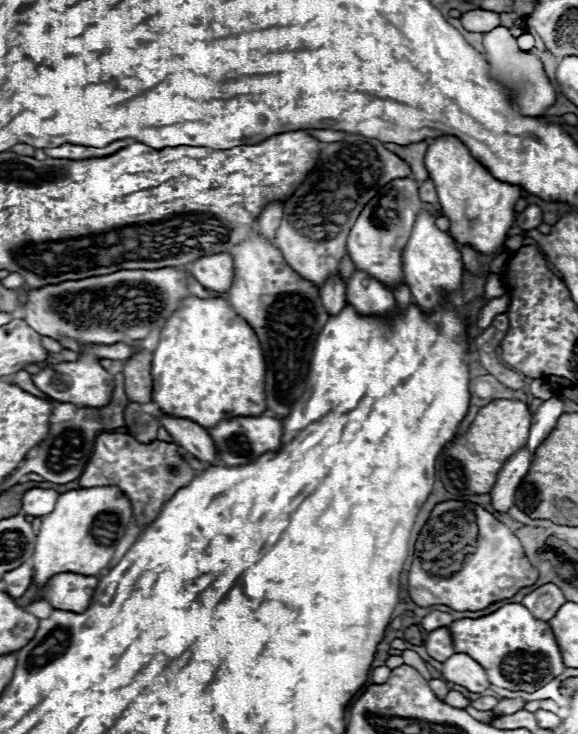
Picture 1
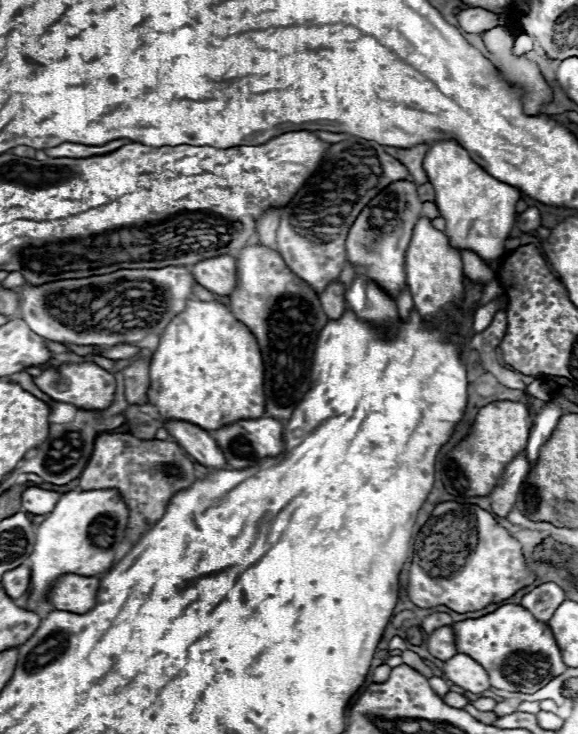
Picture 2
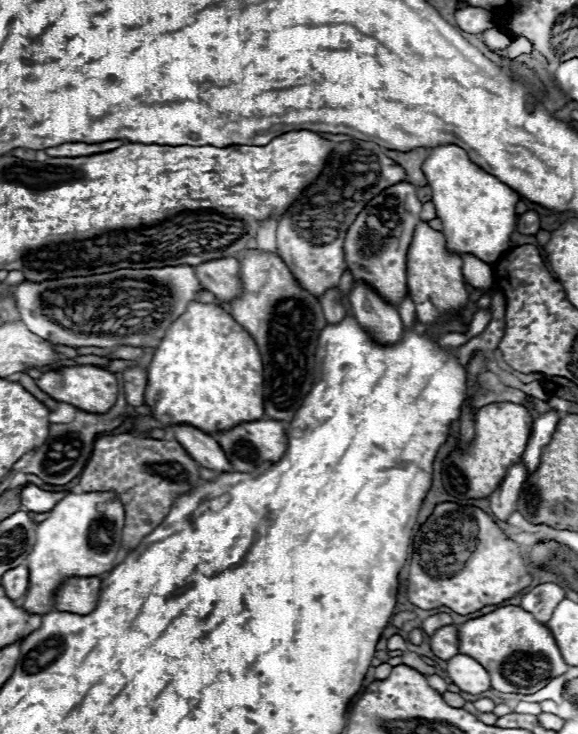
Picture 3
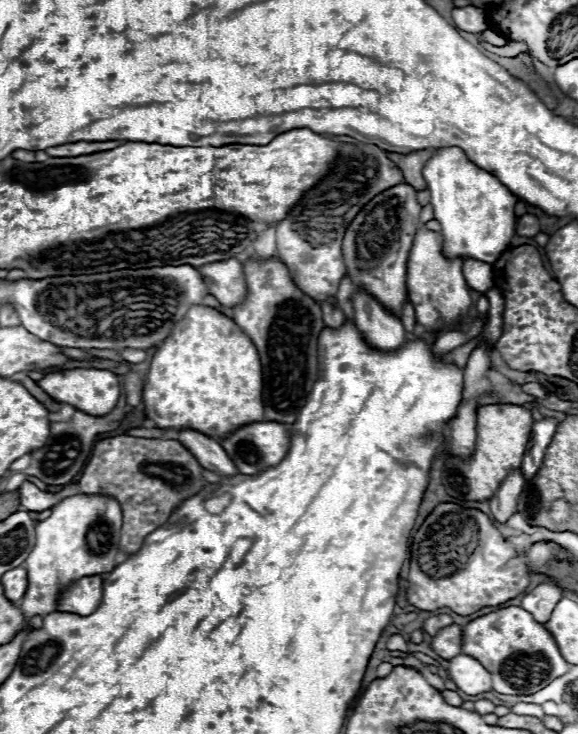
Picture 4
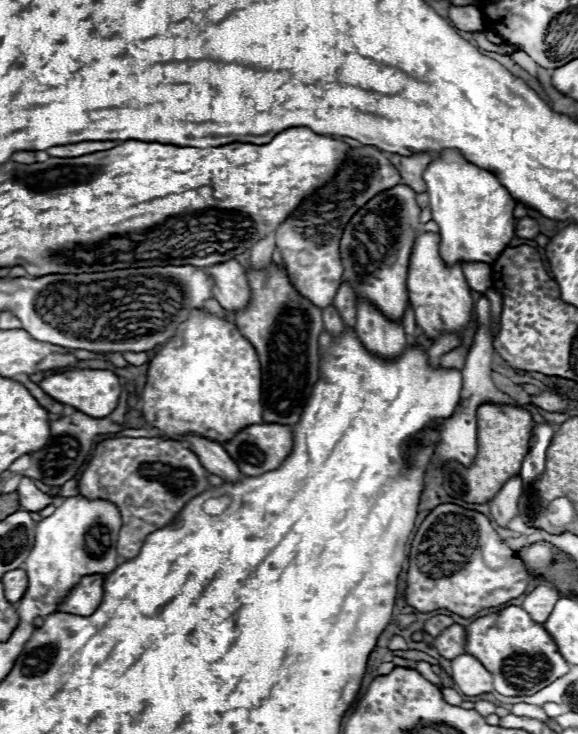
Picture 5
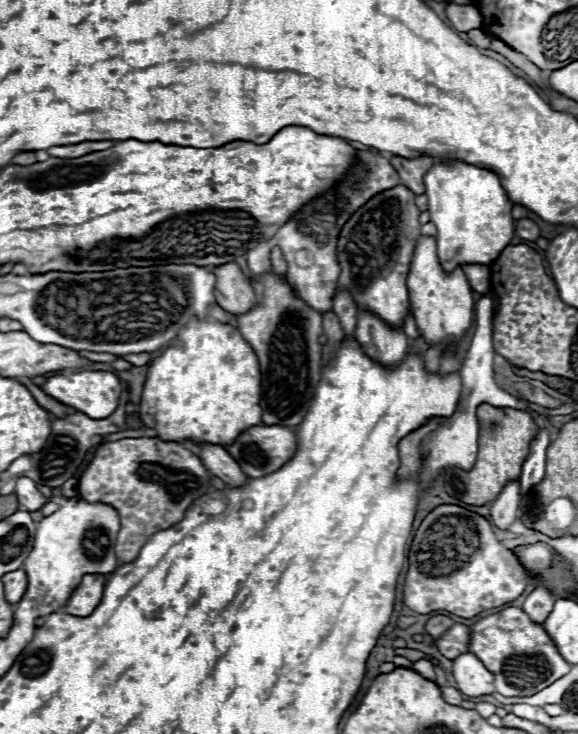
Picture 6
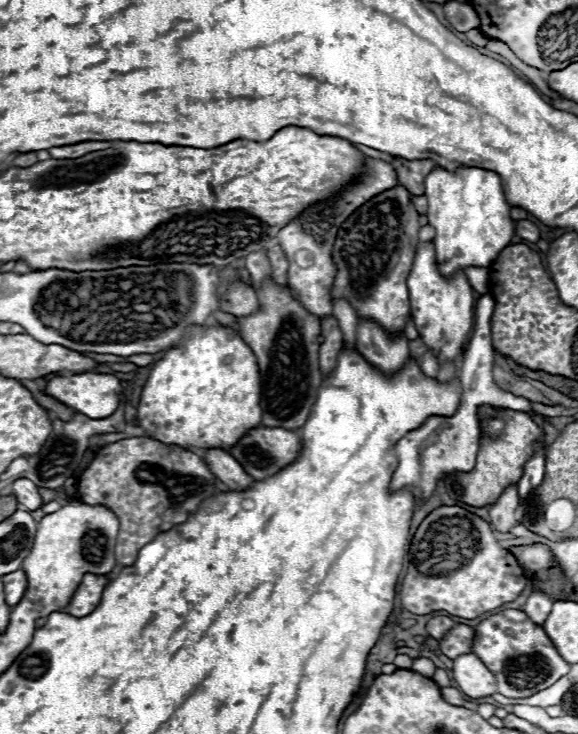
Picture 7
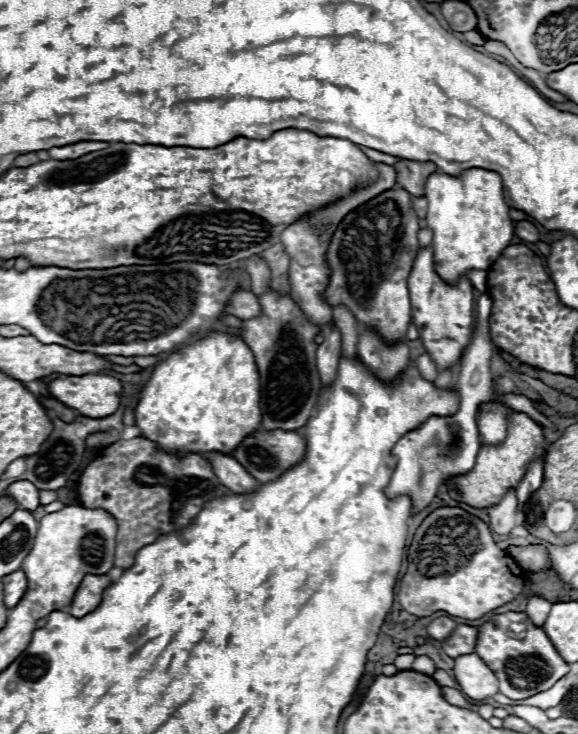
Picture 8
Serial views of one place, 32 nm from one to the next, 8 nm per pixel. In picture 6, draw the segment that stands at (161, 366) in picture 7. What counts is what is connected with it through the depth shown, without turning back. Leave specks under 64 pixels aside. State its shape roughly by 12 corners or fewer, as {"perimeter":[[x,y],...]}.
{"perimeter":[[194,318],[152,360],[138,416],[226,448],[262,422],[260,364]]}

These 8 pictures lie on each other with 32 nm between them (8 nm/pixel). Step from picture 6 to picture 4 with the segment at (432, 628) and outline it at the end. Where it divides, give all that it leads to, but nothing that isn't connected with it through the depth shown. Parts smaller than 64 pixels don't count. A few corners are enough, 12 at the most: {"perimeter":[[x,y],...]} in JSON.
{"perimeter":[[438,614],[424,620],[422,630],[436,636],[454,624],[450,616]]}

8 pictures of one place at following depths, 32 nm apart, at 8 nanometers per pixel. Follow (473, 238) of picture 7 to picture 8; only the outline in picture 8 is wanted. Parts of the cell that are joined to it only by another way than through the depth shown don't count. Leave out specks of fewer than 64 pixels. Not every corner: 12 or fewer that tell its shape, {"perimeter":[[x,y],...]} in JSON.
{"perimeter":[[502,178],[426,180],[434,270],[456,284],[514,236]]}

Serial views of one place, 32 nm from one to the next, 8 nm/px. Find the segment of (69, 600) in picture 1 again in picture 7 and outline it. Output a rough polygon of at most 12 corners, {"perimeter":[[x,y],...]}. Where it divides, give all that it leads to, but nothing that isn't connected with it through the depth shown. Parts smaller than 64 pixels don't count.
{"perimeter":[[86,574],[70,606],[72,616],[90,614],[102,600],[106,574]]}

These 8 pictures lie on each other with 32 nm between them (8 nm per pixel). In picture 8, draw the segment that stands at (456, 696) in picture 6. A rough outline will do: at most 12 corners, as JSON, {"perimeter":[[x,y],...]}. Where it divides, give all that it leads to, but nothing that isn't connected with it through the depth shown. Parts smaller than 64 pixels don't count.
{"perimeter":[[444,686],[442,694],[450,704],[466,708],[468,700],[460,690]]}

